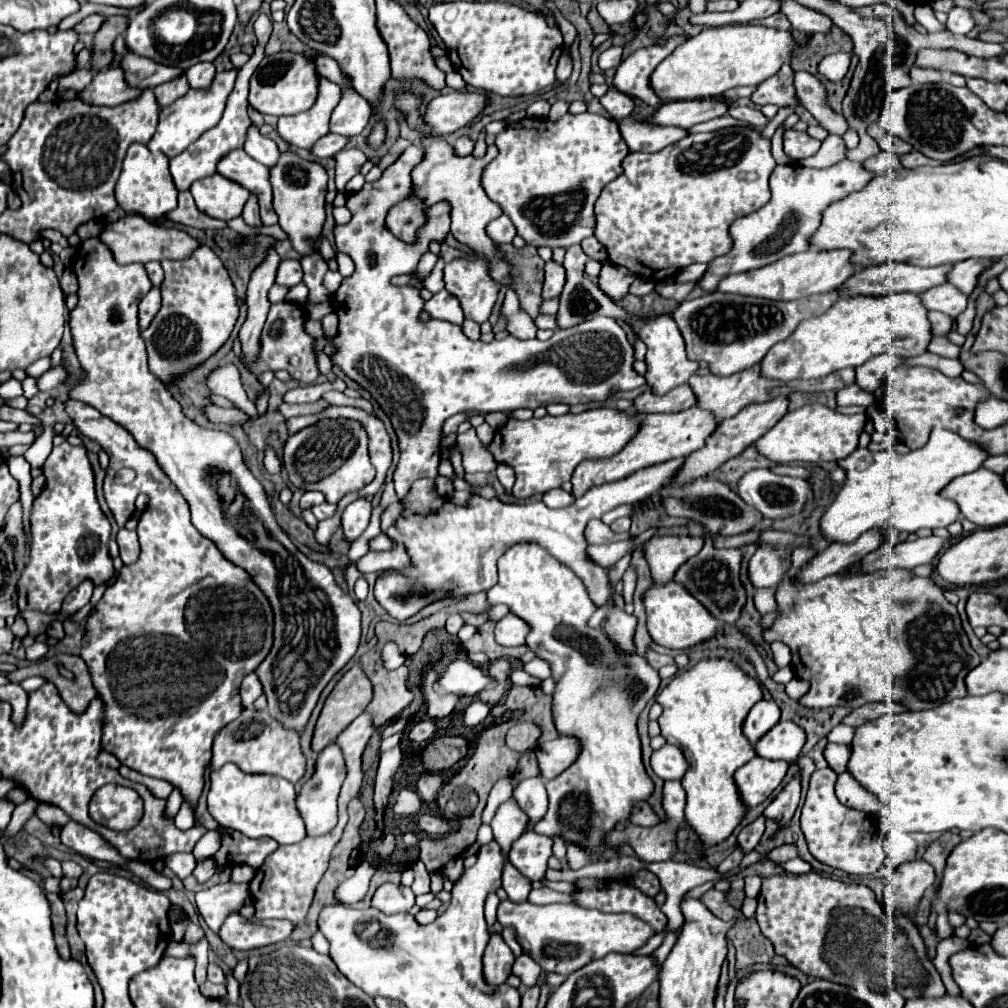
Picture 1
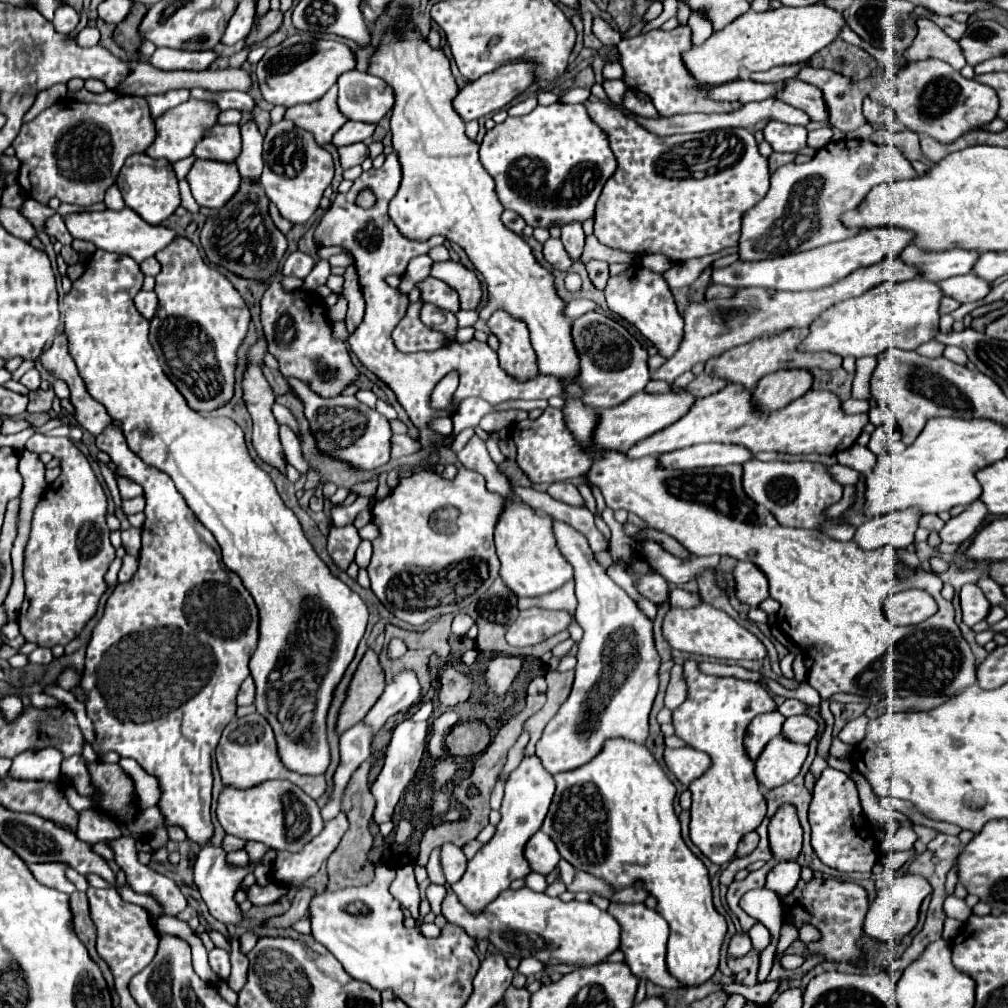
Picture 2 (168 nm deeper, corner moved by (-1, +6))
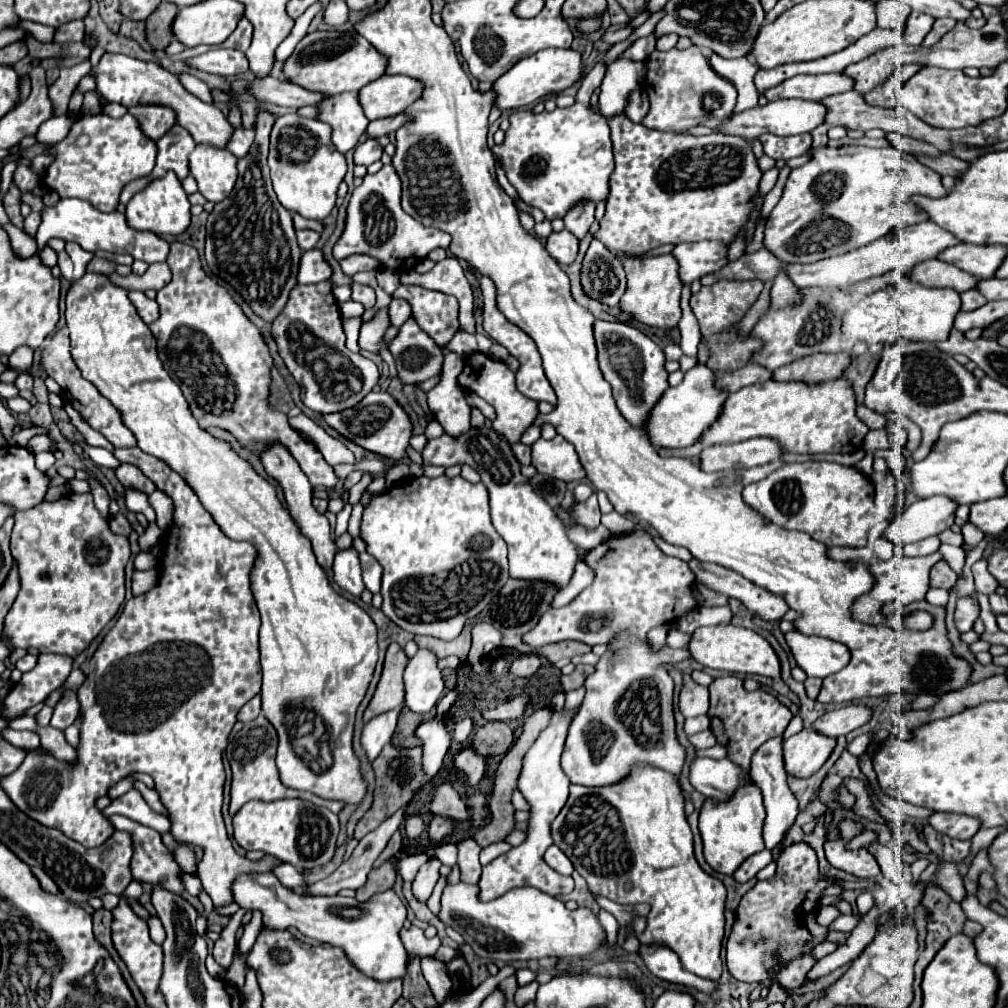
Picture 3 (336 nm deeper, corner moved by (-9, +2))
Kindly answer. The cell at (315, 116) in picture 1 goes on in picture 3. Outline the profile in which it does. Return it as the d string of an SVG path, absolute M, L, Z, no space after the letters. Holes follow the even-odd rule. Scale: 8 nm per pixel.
M340 93L324 99L318 119L332 127L332 143L340 153L354 149L368 127L368 119L358 101L358 93Z

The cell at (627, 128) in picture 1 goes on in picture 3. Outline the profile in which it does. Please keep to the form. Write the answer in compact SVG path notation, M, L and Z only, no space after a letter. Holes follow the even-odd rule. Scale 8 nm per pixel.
M780 99L780 101L772 101L764 107L754 107L748 111L742 111L730 119L724 121L722 127L718 127L720 133L728 133L728 135L738 135L738 137L746 137L746 139L756 139L760 133L774 133L774 135L800 135L800 133L810 133L812 129L816 129L820 123L824 123L826 117L826 105L824 103L816 103L816 101L804 101L804 99Z

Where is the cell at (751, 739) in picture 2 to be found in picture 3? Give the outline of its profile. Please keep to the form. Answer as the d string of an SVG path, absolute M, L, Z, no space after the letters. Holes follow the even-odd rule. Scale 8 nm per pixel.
M774 737L766 741L752 757L752 767L750 767L752 781L760 787L762 797L764 797L764 807L766 807L766 819L764 819L764 843L772 851L780 841L786 839L790 827L796 821L798 811L798 801L794 793L786 785L786 769L784 769L784 757L782 757L782 737Z

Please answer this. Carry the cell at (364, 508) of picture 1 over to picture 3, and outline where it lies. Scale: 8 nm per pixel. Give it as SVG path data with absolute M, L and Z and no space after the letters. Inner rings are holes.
M356 549L336 553L336 559L334 559L334 583L340 589L354 595L354 597L362 595L364 583L362 583L362 569L360 569Z

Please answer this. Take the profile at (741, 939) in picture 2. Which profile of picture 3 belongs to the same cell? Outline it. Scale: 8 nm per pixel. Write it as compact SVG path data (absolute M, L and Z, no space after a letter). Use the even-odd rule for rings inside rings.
M796 843L796 845L786 847L778 857L776 875L768 881L758 881L742 897L742 901L738 905L732 933L726 943L728 971L738 981L746 981L746 983L764 983L768 979L768 981L780 983L782 987L786 987L790 991L804 985L808 971L816 965L816 959L810 953L818 943L826 941L826 935L828 935L828 927L822 927L822 925L812 927L812 917L816 917L816 907L824 895L824 889L830 887L834 881L836 879L832 879L832 877L822 877L822 873L818 871L816 853L814 853L814 849L810 849L810 845Z

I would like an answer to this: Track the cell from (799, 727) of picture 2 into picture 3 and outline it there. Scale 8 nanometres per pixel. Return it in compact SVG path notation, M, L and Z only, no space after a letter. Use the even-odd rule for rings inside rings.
M844 705L840 709L824 713L820 719L814 721L812 727L820 733L826 733L828 737L840 737L866 725L872 715L874 711L868 705Z

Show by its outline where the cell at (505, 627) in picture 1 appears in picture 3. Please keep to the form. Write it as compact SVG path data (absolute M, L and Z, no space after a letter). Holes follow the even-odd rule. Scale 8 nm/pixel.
M644 531L608 537L604 543L588 551L584 563L594 571L592 585L566 607L544 613L538 625L524 635L528 645L542 647L574 639L594 647L608 645L622 633L634 635L636 641L644 641L650 629L672 623L698 607L698 601L692 595L696 577L688 563L664 555ZM676 605L682 607L678 613Z

